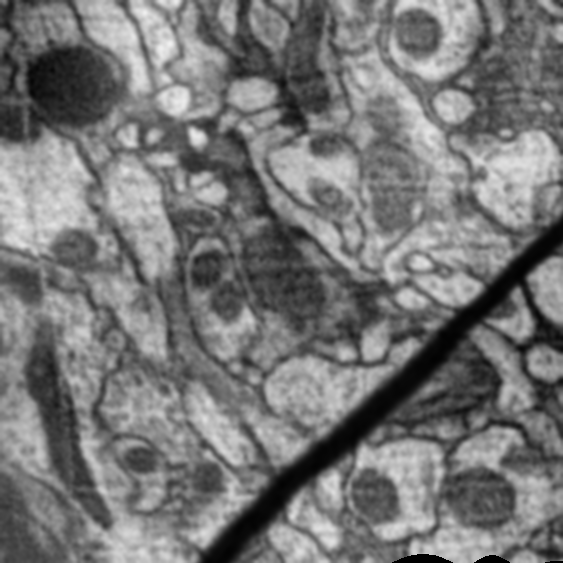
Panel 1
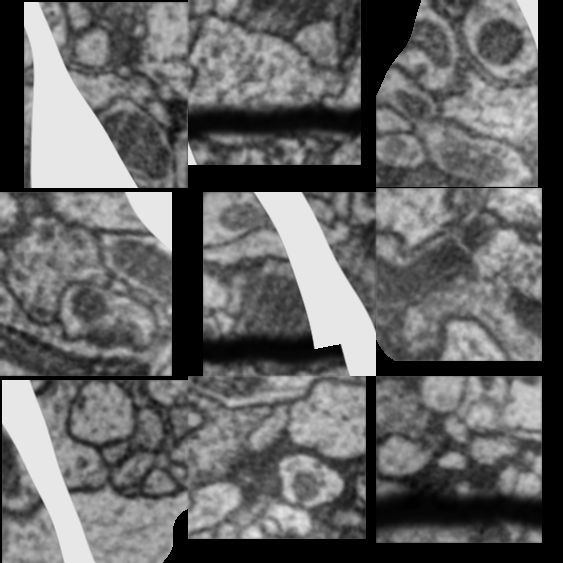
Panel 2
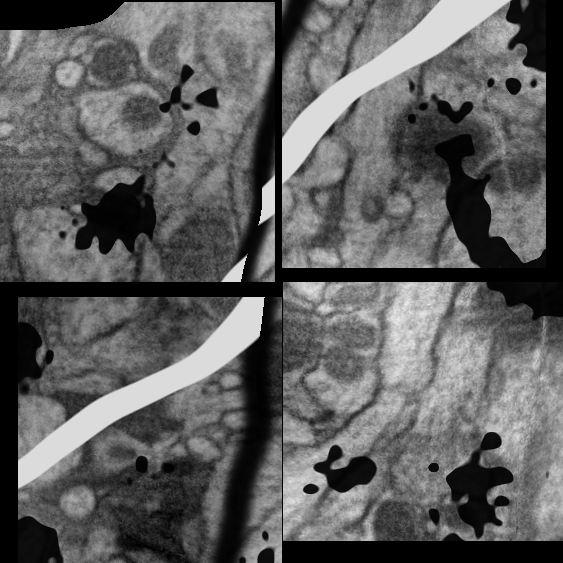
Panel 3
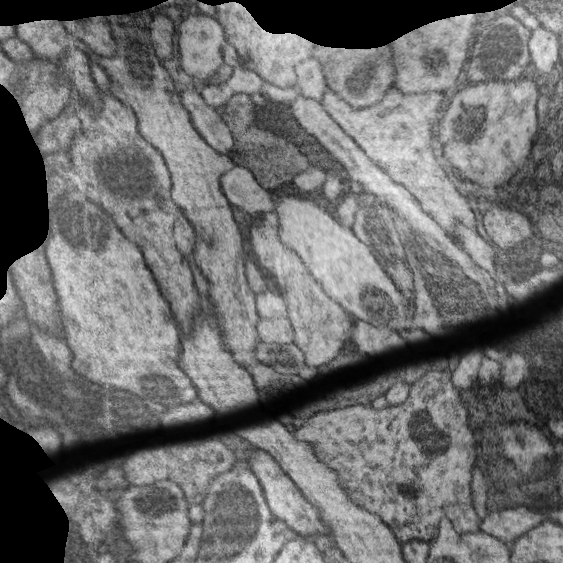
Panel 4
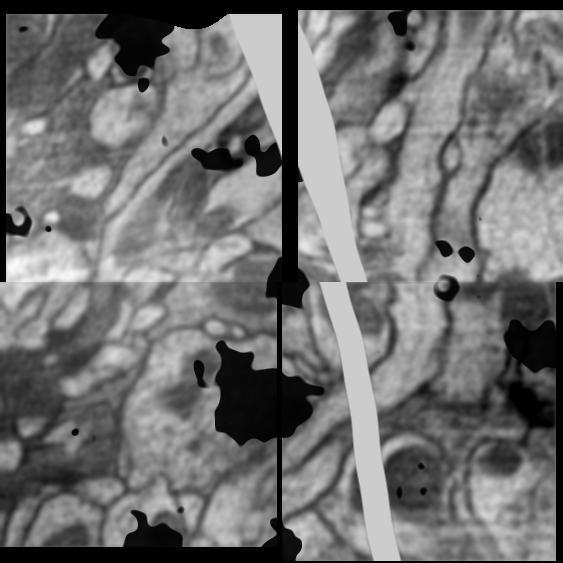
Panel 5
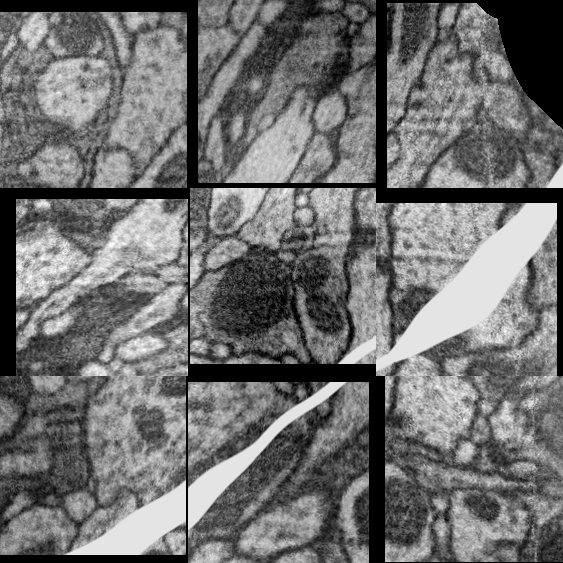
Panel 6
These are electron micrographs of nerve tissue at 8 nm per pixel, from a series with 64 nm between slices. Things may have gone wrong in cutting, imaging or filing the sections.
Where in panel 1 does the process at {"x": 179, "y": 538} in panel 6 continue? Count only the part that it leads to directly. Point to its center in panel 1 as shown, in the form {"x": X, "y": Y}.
{"x": 329, "y": 494}

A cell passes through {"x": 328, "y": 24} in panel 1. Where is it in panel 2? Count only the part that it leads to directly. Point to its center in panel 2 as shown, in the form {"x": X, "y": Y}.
{"x": 498, "y": 166}

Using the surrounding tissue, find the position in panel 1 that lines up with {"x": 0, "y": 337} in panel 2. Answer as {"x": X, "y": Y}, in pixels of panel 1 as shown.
{"x": 54, "y": 391}

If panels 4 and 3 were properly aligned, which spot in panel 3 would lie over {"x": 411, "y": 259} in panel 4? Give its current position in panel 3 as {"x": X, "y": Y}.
{"x": 232, "y": 224}

